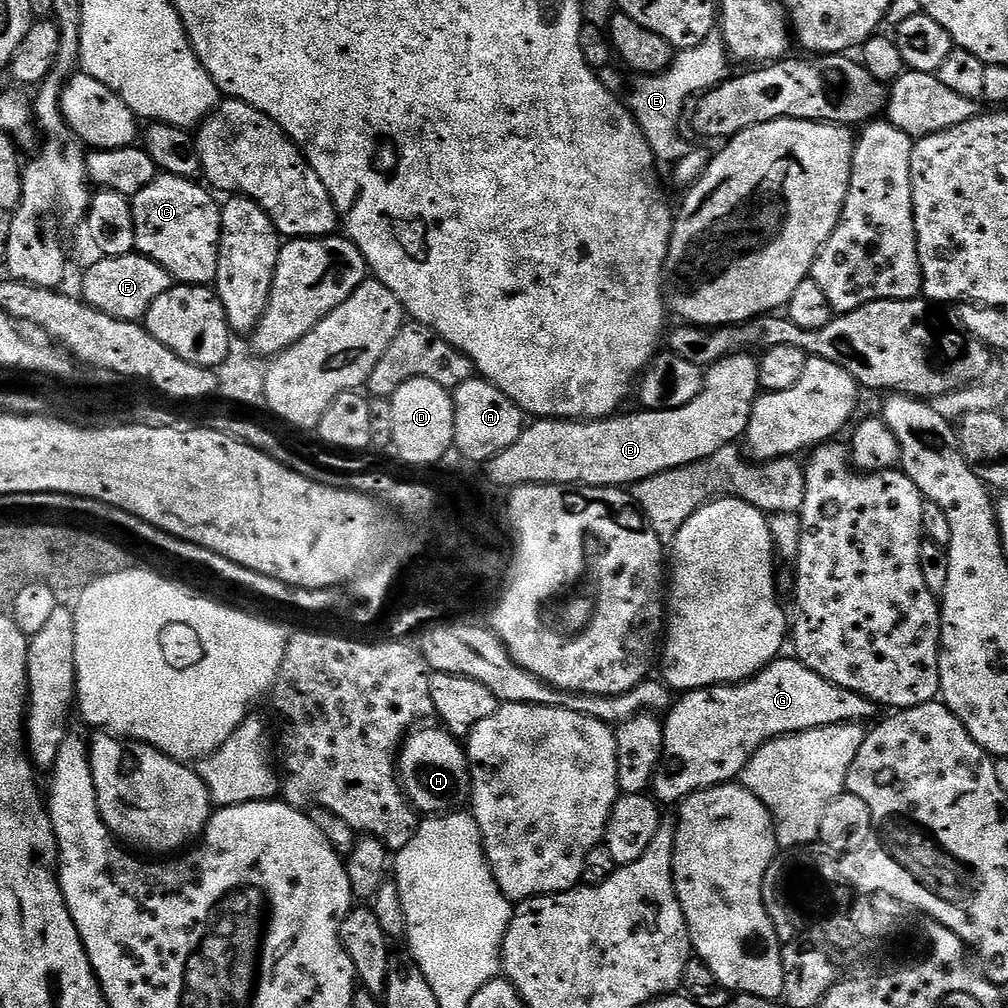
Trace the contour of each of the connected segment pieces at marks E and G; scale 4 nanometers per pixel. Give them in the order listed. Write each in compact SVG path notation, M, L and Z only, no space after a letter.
M711 34L698 42L698 46L679 49L663 72L654 76L641 75L633 82L632 89L626 95L628 111L642 130L657 161L664 163L665 160L668 166L672 166L688 153L690 144L680 137L682 117L693 98L729 79L728 64L730 65L730 57L723 36Z
M777 658L771 664L767 664L762 671L751 676L748 680L742 680L739 684L716 684L713 688L695 688L692 692L683 693L668 709L663 717L664 725L664 753L660 759L660 764L656 767L656 773L652 776L651 795L655 797L661 805L672 806L679 805L681 800L685 800L690 794L701 792L707 788L713 788L719 784L726 784L735 781L737 777L743 773L748 759L755 754L756 751L764 744L768 744L771 740L777 740L779 736L793 736L796 732L805 732L806 730L814 730L815 728L825 728L826 726L834 726L835 724L864 724L868 720L875 721L877 719L878 705L870 698L866 698L862 694L858 694L854 690L846 690L842 686L834 686L834 682L822 679L818 674L814 674L814 670L810 670L806 665L795 658Z

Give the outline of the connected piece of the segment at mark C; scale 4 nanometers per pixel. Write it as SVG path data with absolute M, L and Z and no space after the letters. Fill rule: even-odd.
M160 174L150 186L131 197L135 251L161 264L173 281L208 286L215 281L218 268L221 205L218 200L216 204L217 197L203 183L196 183L200 182Z

